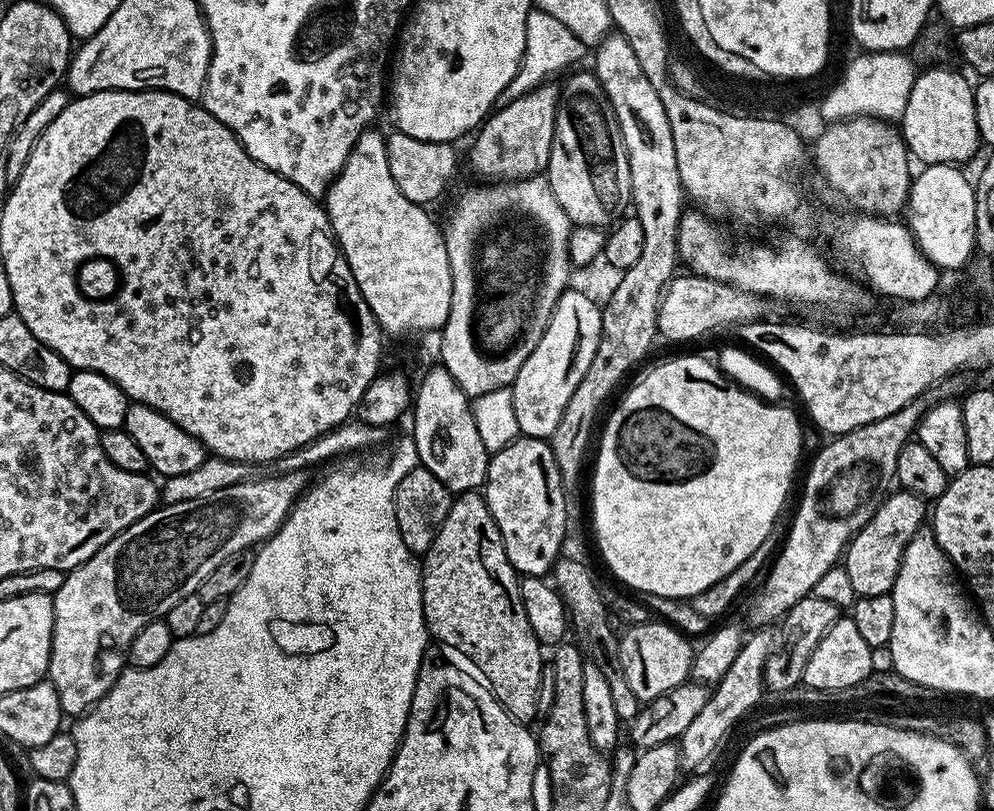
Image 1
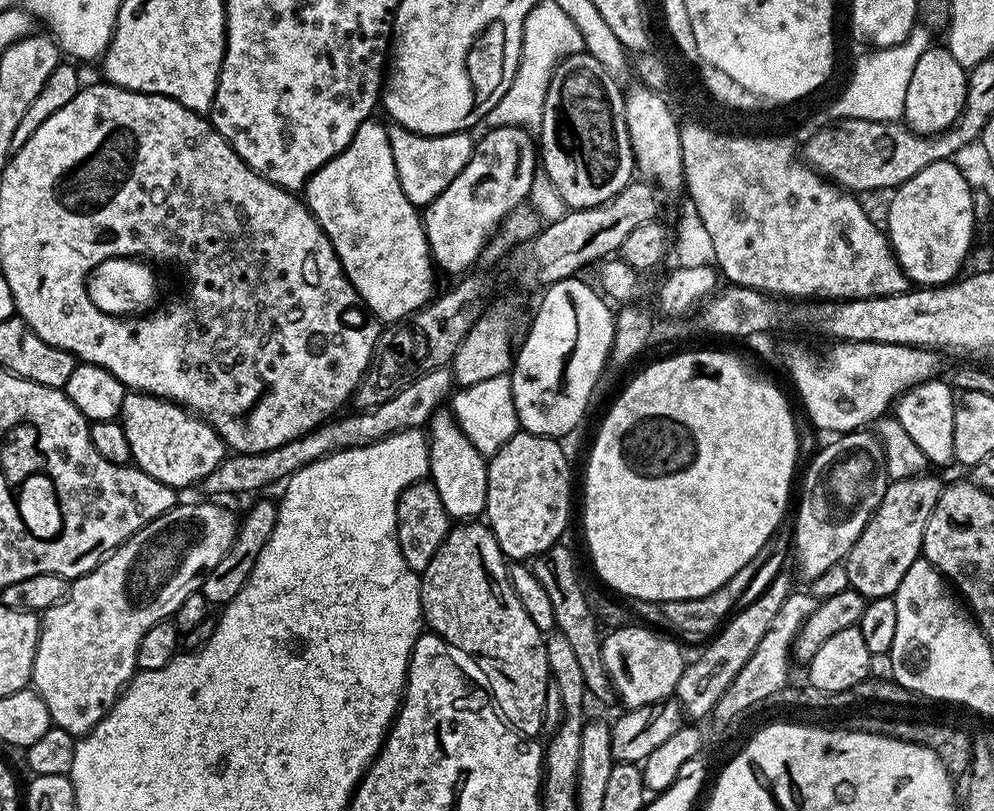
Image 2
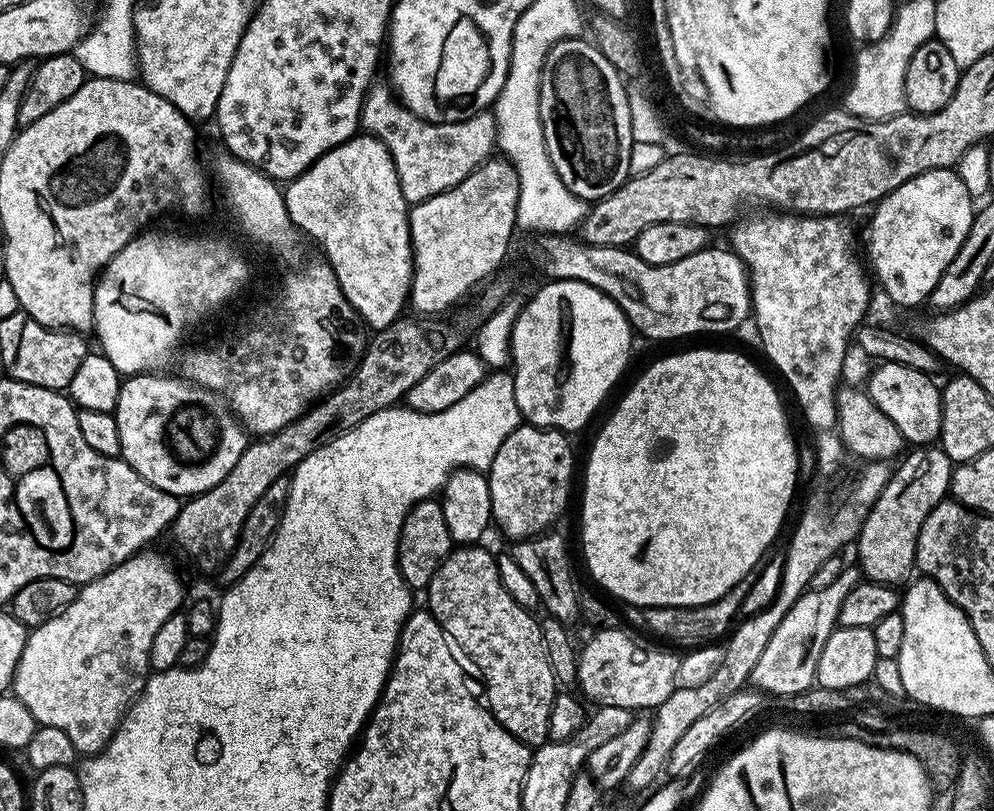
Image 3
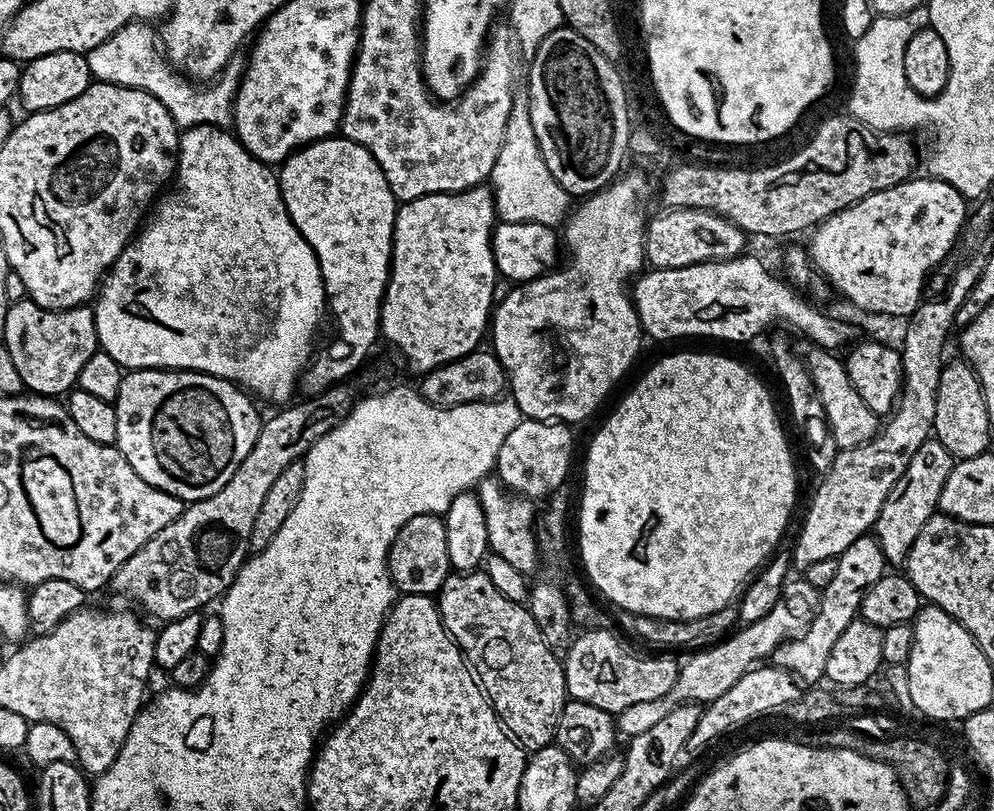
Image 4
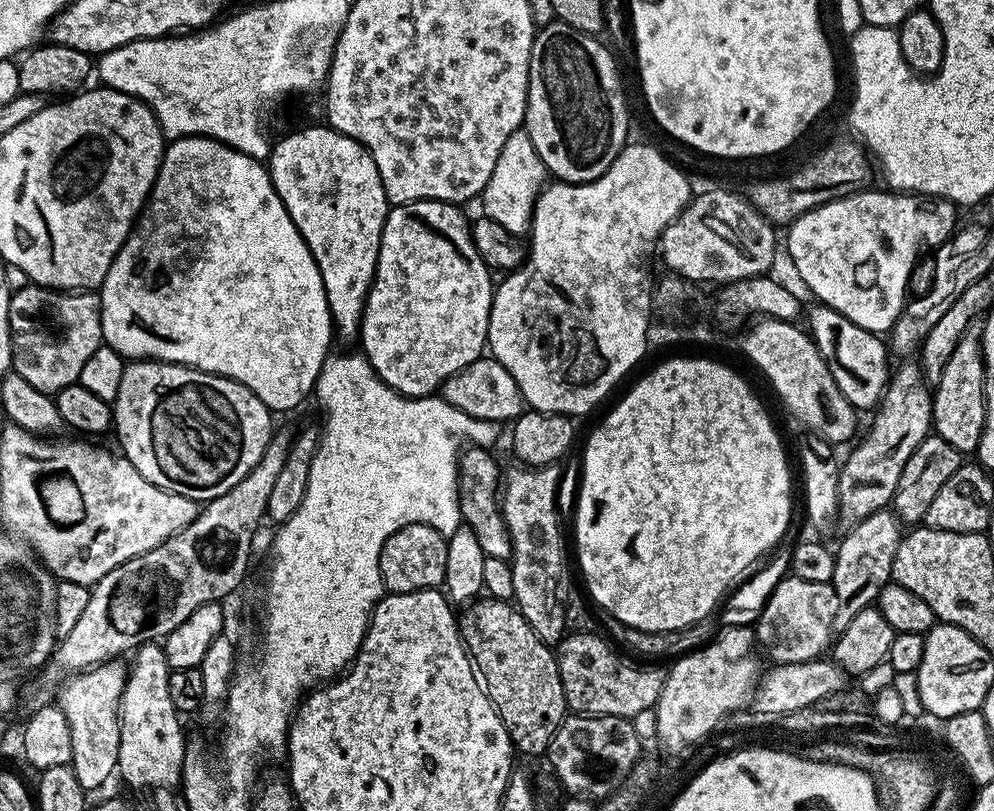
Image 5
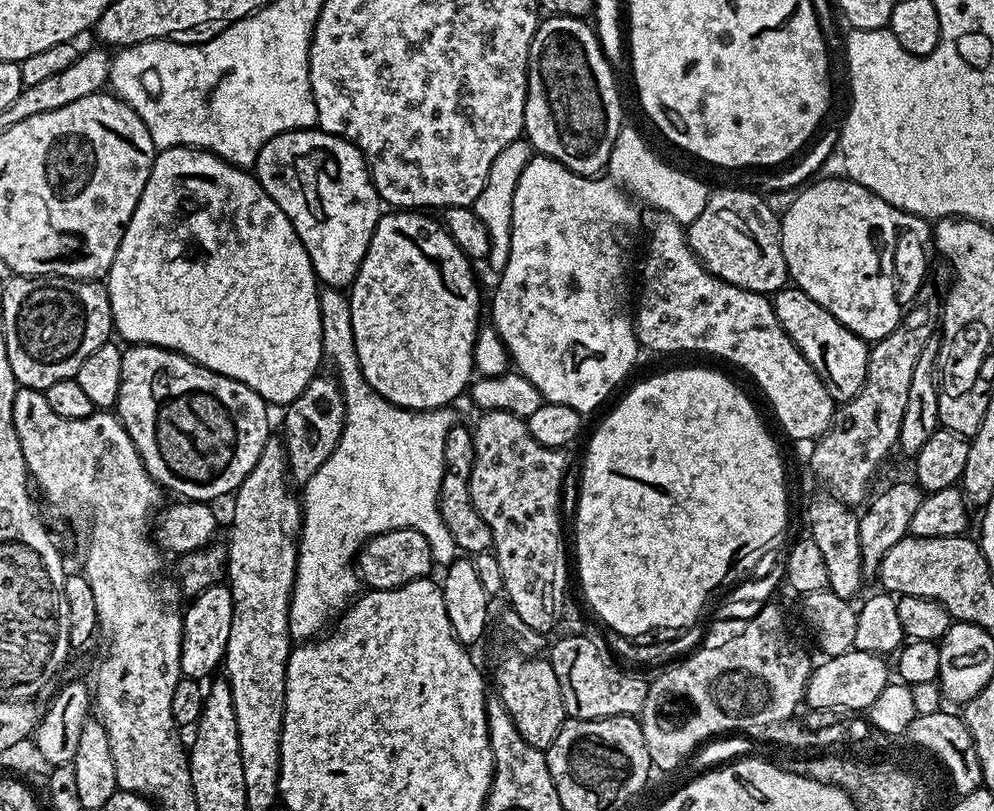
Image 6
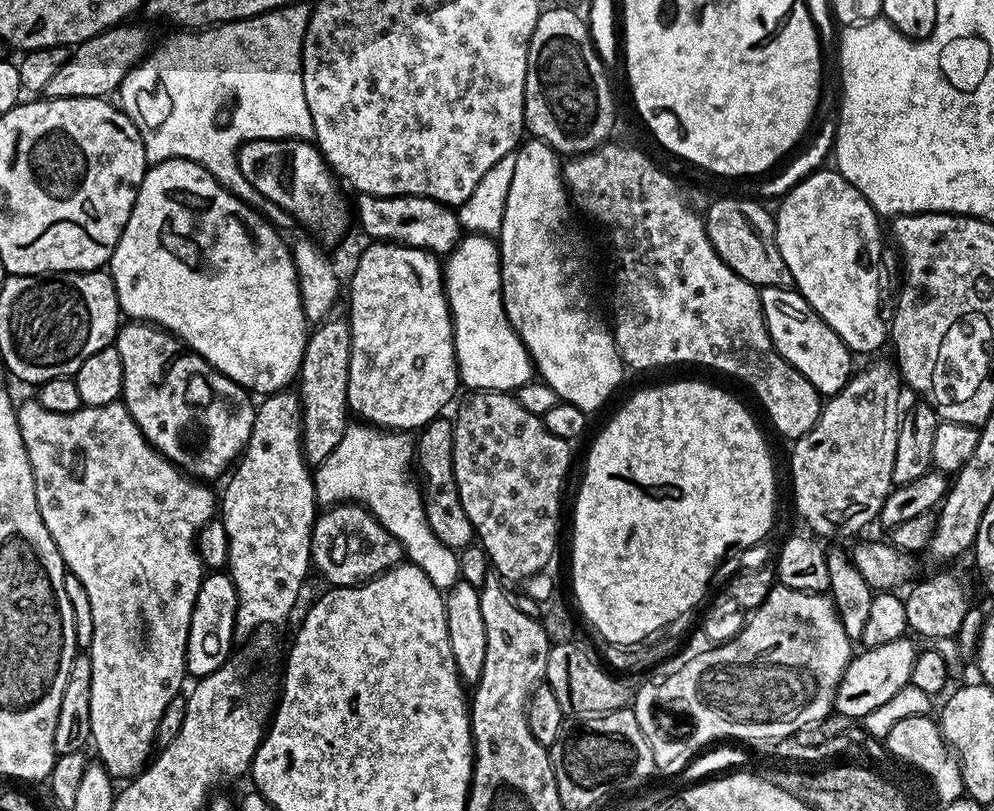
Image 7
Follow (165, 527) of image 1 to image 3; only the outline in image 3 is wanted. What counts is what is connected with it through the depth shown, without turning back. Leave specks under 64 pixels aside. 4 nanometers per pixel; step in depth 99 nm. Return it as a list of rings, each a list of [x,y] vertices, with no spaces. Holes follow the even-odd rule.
[[[152,550],[135,552],[118,566],[83,585],[66,610],[29,631],[22,658],[18,658],[11,695],[30,710],[37,725],[58,726],[58,730],[63,730],[70,742],[74,742],[77,753],[85,757],[96,755],[112,741],[116,727],[144,689],[144,681],[150,672],[148,659],[154,634],[158,634],[162,622],[177,615],[185,603],[184,584],[175,566],[162,553],[148,551]]]

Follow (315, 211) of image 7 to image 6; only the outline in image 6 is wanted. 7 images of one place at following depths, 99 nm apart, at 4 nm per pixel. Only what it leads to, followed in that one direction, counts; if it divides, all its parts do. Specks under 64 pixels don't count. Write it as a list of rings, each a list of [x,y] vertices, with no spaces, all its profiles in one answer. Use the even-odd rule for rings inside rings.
[[[319,127],[296,128],[292,132],[283,132],[270,138],[270,142],[258,150],[254,175],[262,190],[274,198],[282,214],[290,218],[310,258],[317,281],[329,288],[347,289],[362,266],[362,258],[366,258],[370,238],[382,215],[380,195],[376,193],[372,176],[368,173],[368,163],[360,151],[348,140],[322,132]]]

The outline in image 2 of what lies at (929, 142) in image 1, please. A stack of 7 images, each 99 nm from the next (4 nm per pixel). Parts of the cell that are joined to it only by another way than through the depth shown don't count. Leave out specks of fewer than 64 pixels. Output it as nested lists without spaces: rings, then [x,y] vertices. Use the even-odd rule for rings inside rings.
[[[930,46],[918,58],[910,74],[910,86],[906,86],[903,123],[920,136],[936,136],[955,124],[962,114],[968,93],[968,72],[959,64],[954,54],[946,47]]]

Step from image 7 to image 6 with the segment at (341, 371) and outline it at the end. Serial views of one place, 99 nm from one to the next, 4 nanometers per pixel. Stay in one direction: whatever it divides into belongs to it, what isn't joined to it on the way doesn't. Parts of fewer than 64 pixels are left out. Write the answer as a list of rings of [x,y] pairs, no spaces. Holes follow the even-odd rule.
[[[317,374],[312,381],[283,409],[284,412],[284,436],[282,443],[284,452],[288,455],[288,475],[291,483],[296,486],[303,486],[318,474],[318,466],[334,454],[338,442],[342,438],[344,429],[344,395],[340,389],[335,375]]]

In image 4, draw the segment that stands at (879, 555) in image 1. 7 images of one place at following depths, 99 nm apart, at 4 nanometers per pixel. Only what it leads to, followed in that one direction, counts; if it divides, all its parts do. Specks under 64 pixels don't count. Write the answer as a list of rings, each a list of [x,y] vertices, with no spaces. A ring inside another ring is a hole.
[[[930,438],[914,450],[914,458],[906,466],[902,478],[894,482],[894,490],[886,494],[886,502],[882,502],[882,510],[874,525],[876,541],[882,546],[882,554],[889,565],[903,565],[910,554],[910,546],[914,546],[914,538],[922,534],[922,526],[937,515],[940,507],[942,486],[950,474],[954,457],[948,453],[946,446],[935,438]]]

